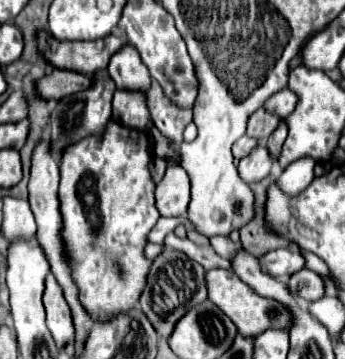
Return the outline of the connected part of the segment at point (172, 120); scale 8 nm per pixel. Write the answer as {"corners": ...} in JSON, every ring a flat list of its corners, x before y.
{"corners":[[154,79,148,91,148,109,150,109,156,129,164,137,168,137,174,143,174,147,178,147,182,143,184,127,192,121,192,111,180,109,174,103,170,103,170,99,164,95,162,87]]}

